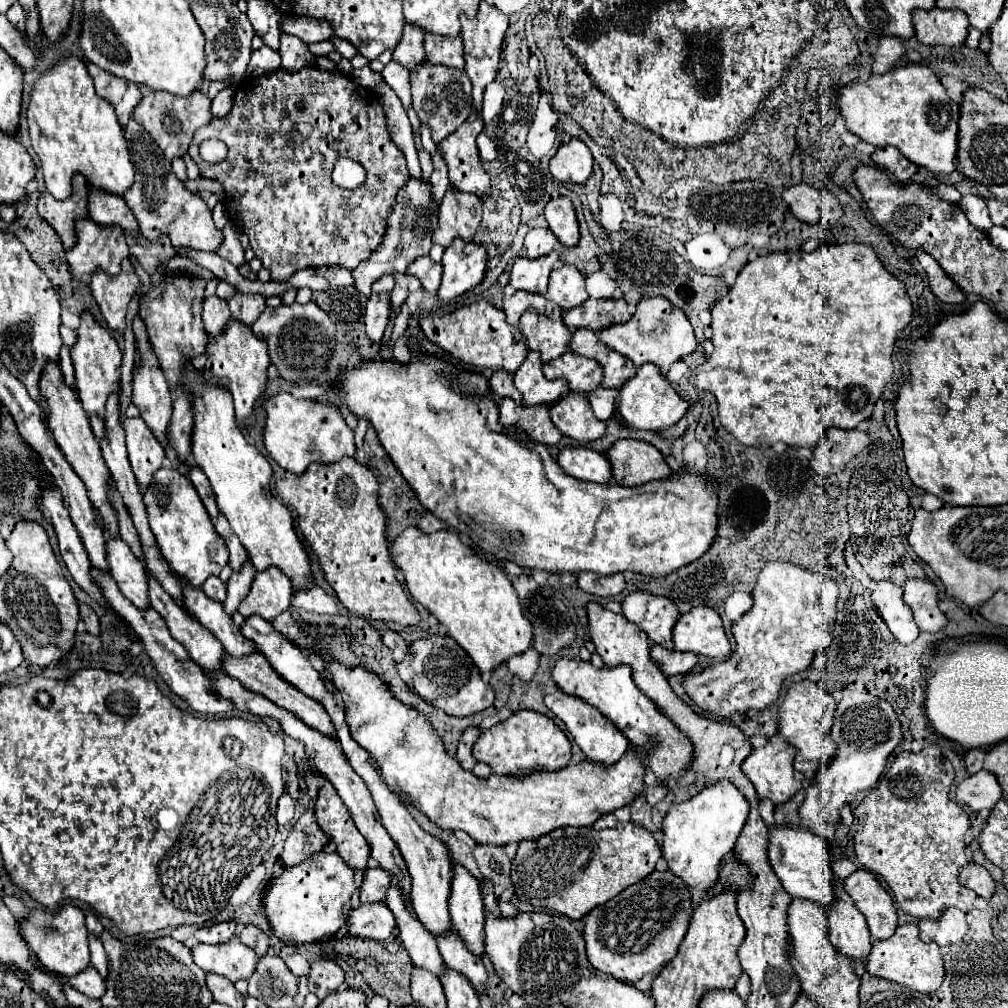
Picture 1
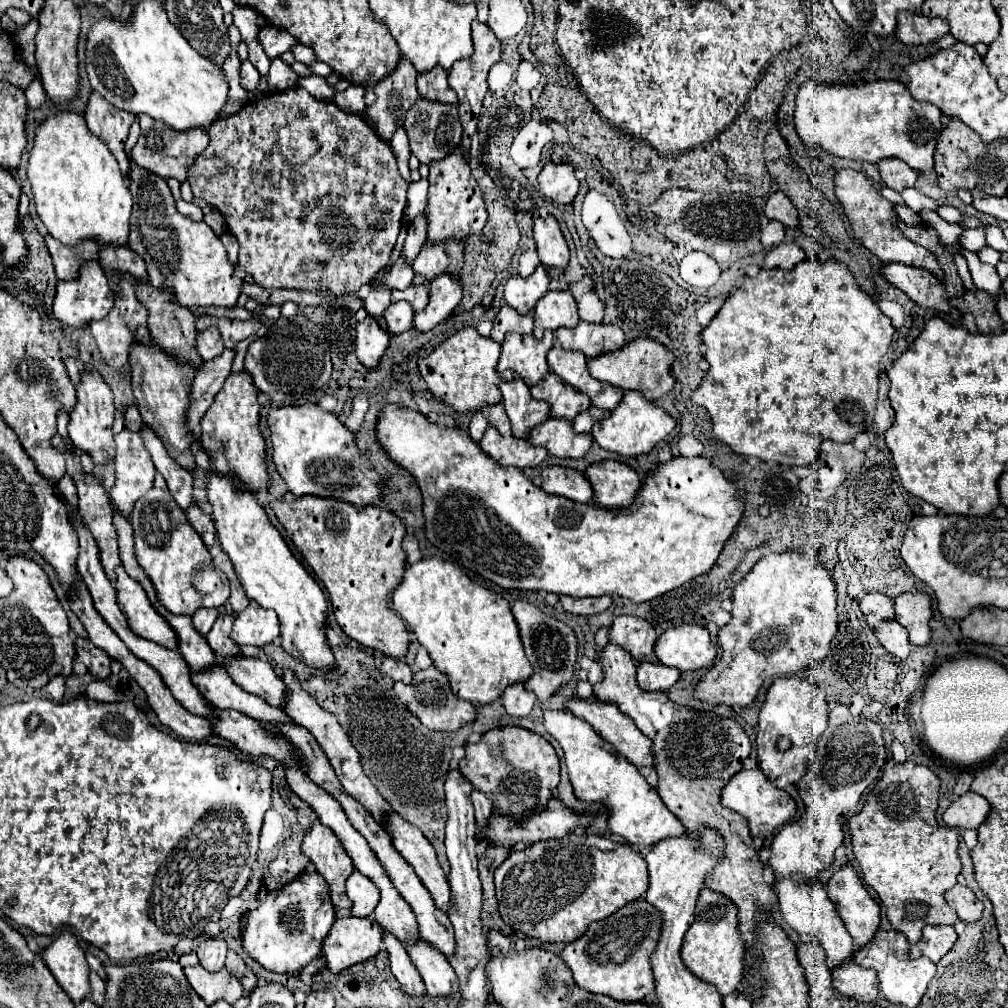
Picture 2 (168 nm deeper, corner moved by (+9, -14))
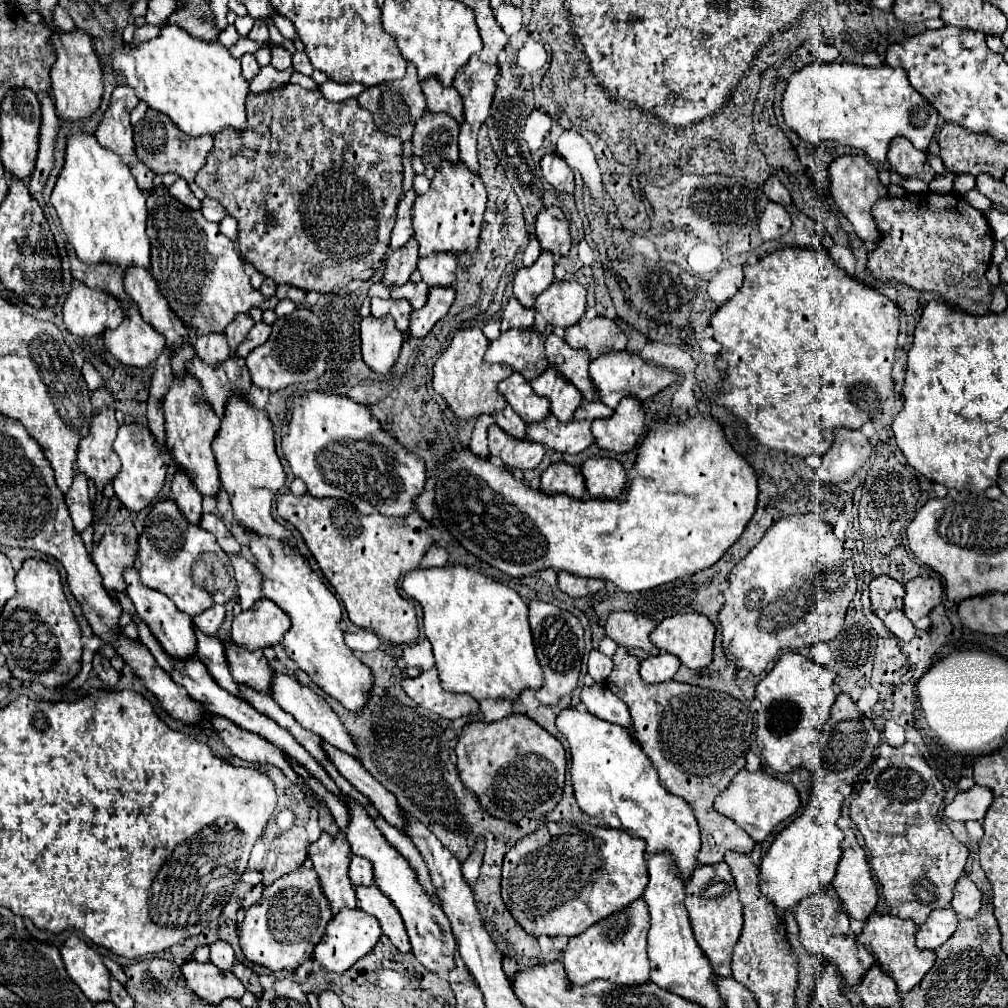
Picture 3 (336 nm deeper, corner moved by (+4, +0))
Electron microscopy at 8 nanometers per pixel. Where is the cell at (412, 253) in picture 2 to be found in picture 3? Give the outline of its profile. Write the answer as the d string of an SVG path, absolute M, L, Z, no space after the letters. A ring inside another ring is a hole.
M411 238L403 248L389 252L385 260L385 272L383 272L383 284L387 288L401 286L409 282L411 272L417 268L417 242Z

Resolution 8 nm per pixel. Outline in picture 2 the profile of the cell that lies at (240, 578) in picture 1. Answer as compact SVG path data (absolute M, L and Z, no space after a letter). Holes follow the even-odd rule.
M230 612L220 614L218 620L216 620L216 624L212 626L212 630L210 630L208 636L206 636L210 648L218 652L218 656L216 656L216 662L218 662L218 664L222 664L222 660L224 660L226 656L236 656L236 654L240 654L240 652L238 652L238 646L236 646L234 640L230 638L230 630L232 630L234 618L236 618L236 616L230 614Z

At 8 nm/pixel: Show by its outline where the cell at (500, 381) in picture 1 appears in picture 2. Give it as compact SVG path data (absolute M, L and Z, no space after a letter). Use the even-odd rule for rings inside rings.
M494 404L492 408L482 408L482 412L484 412L486 418L490 420L490 424L498 428L498 432L500 432L502 436L510 436L510 434L512 434L512 432L510 432L510 424L508 424L508 416L506 416L502 404Z

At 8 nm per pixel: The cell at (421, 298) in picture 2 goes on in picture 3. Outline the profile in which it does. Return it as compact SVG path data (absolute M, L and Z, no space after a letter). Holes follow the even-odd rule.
M407 282L403 286L393 286L391 298L395 298L395 300L405 298L405 300L411 302L413 310L419 310L427 302L427 292L429 292L429 288L425 286L425 282L417 282L417 284L415 282Z

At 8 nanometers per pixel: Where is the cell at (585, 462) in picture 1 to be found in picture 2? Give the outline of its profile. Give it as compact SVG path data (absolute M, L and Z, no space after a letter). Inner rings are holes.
M546 466L542 470L542 490L582 504L588 504L594 494L590 480L582 472L562 466Z

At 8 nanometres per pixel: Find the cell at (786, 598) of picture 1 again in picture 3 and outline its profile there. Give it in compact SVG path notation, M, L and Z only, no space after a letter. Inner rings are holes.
M791 514L779 518L761 538L761 542L735 564L729 574L729 586L723 592L725 604L719 612L723 626L723 648L735 640L735 664L759 676L777 658L779 650L799 650L839 636L849 602L857 592L855 562L845 556L847 546L833 534L833 526L817 514Z

